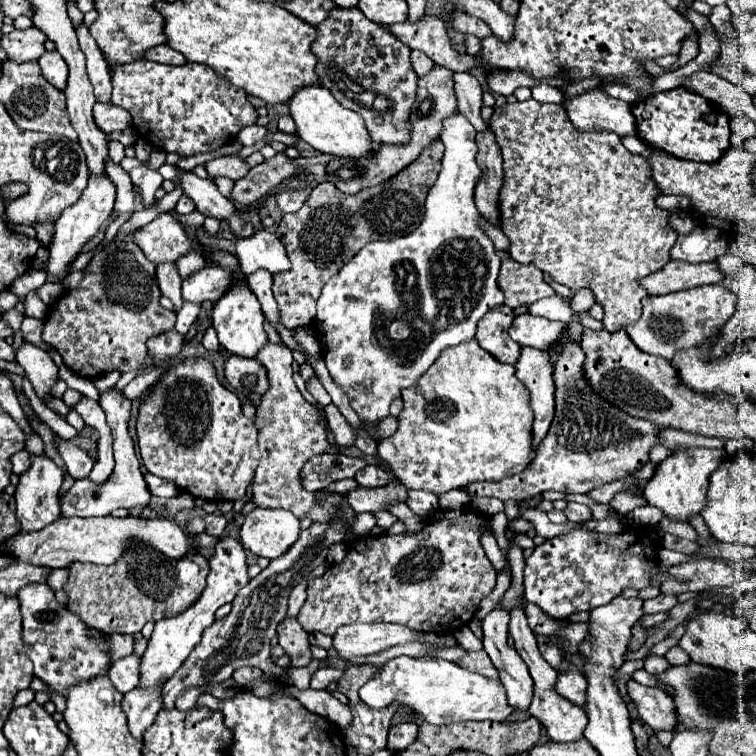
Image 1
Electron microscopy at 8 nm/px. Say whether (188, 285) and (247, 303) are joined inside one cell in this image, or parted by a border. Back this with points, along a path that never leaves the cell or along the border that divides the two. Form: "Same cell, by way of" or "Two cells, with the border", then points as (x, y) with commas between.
Two cells, with the border (209, 262), (235, 273), (233, 286), (214, 304)

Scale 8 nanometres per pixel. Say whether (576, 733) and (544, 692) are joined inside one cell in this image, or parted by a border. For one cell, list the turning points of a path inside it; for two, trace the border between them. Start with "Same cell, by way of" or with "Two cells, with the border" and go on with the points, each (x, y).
Same cell, by way of (568, 725)

